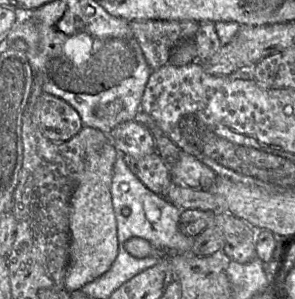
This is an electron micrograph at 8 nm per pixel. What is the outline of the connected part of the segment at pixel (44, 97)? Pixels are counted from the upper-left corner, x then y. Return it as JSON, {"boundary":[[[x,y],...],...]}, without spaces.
{"boundary":[[[43,92],[32,108],[32,118],[51,141],[65,142],[83,127],[80,115],[66,101]]]}

